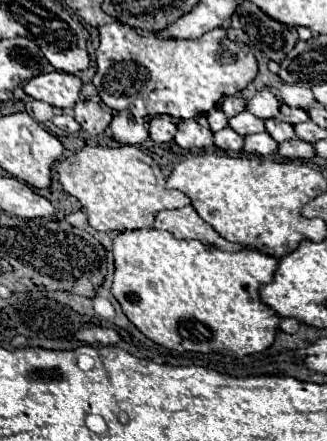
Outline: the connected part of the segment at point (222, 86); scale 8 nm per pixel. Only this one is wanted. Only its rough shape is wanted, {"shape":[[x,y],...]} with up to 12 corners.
{"shape":[[100,27],[100,99],[192,119],[258,73],[214,29],[158,39]]}

